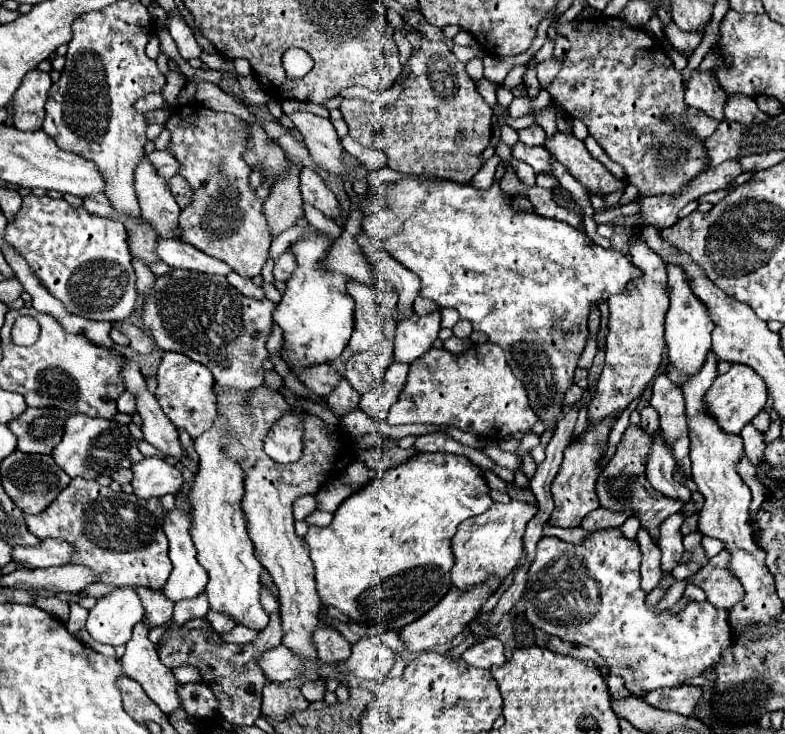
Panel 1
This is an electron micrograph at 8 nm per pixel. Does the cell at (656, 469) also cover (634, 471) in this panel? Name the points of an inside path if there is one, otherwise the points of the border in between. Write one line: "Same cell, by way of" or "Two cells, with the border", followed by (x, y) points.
Two cells, with the border (649, 434), (651, 449), (647, 458), (645, 476), (657, 492), (664, 494), (664, 497), (680, 500), (682, 507)

